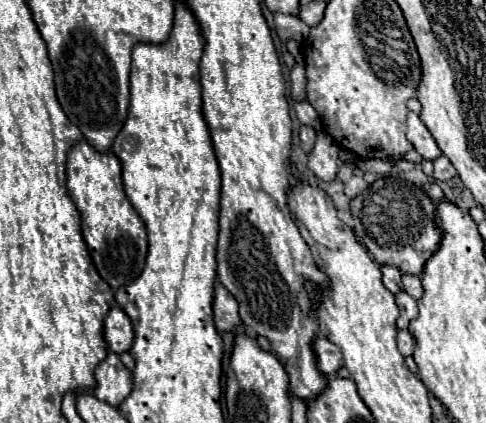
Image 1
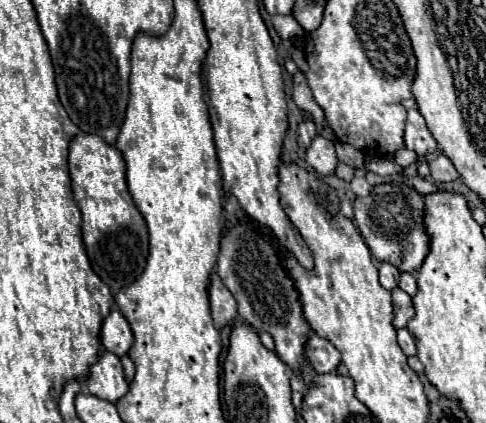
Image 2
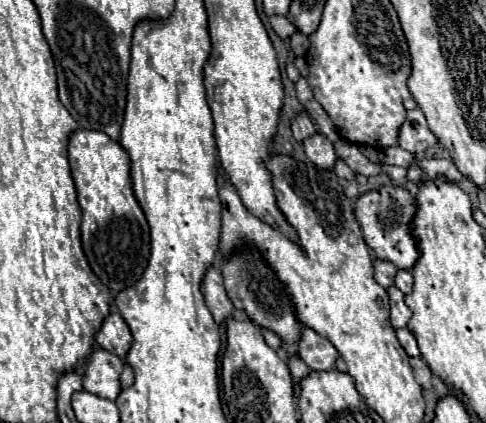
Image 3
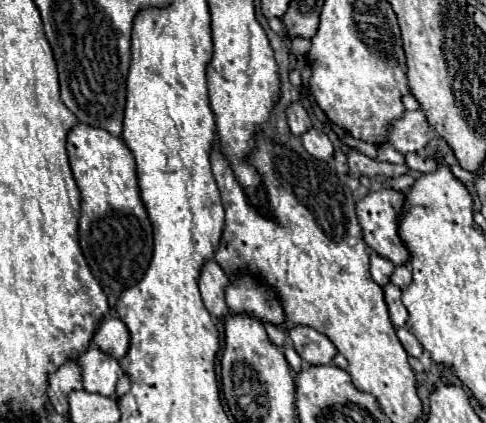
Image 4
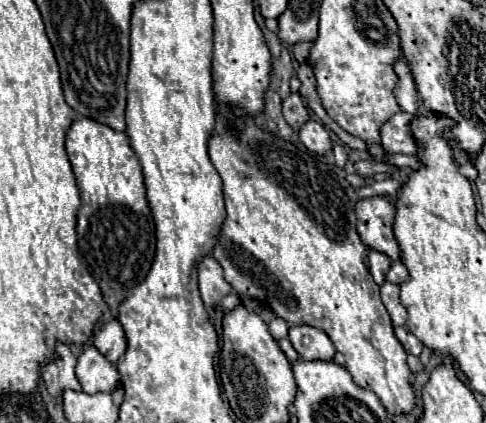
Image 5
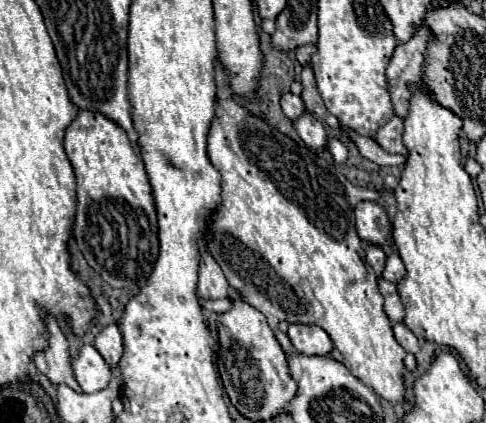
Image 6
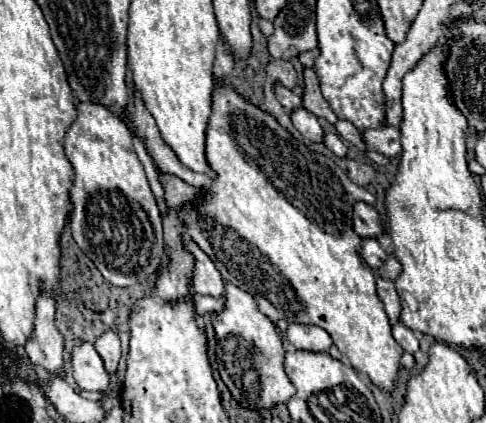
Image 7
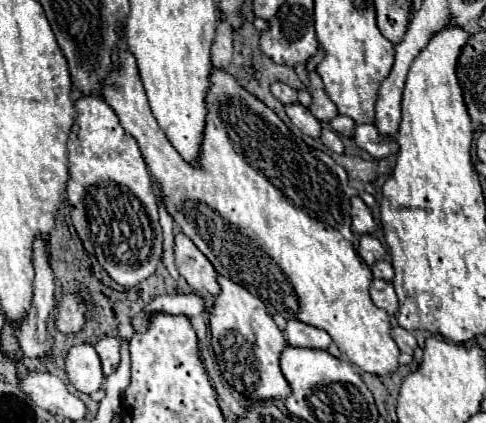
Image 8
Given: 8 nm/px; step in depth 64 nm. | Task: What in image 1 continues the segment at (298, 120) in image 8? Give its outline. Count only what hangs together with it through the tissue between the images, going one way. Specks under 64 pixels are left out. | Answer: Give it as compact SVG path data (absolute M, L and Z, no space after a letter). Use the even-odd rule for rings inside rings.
M320 134L314 144L314 150L308 156L308 168L314 172L318 180L332 182L336 178L338 164L340 158L338 158L336 142L328 134Z

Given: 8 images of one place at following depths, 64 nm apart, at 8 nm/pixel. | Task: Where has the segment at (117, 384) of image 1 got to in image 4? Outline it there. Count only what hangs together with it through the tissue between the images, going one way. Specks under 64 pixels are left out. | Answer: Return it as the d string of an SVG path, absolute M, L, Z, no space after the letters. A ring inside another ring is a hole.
M90 346L80 358L82 368L82 382L86 392L96 392L102 396L112 396L116 382L120 378L122 368L116 358L108 356L106 352L100 352L100 348Z

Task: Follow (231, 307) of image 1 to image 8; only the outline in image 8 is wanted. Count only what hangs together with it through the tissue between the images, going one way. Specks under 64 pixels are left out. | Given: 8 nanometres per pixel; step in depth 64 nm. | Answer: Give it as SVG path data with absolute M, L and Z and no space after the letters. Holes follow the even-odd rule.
M182 232L174 236L174 242L176 242L174 256L178 272L186 278L190 288L202 294L206 292L216 296L220 292L220 284L218 284L218 272L214 270L210 260Z

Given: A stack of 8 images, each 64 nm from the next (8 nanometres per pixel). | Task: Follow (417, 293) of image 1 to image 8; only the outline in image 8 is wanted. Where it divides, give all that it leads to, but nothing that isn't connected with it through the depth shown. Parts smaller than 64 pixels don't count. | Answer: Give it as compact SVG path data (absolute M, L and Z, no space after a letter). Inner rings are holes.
M382 260L382 262L376 262L372 266L372 274L374 278L382 278L382 280L392 280L394 278L394 268L388 260Z

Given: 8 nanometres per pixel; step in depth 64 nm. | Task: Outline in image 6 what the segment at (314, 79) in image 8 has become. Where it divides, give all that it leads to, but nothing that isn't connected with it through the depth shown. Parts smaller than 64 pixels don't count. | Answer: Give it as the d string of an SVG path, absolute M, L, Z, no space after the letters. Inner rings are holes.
M304 66L302 68L302 74L300 74L300 82L302 82L302 86L304 86L304 90L302 90L302 100L304 100L304 104L306 104L306 110L308 112L312 112L312 114L316 114L320 120L324 120L330 128L334 128L334 130L338 130L340 134L342 134L342 142L346 144L346 142L350 142L350 138L340 130L340 122L326 110L326 106L324 106L324 102L322 102L322 96L320 96L320 92L318 92L318 88L316 88L316 80L314 80L314 74L312 74L312 68L310 66Z

